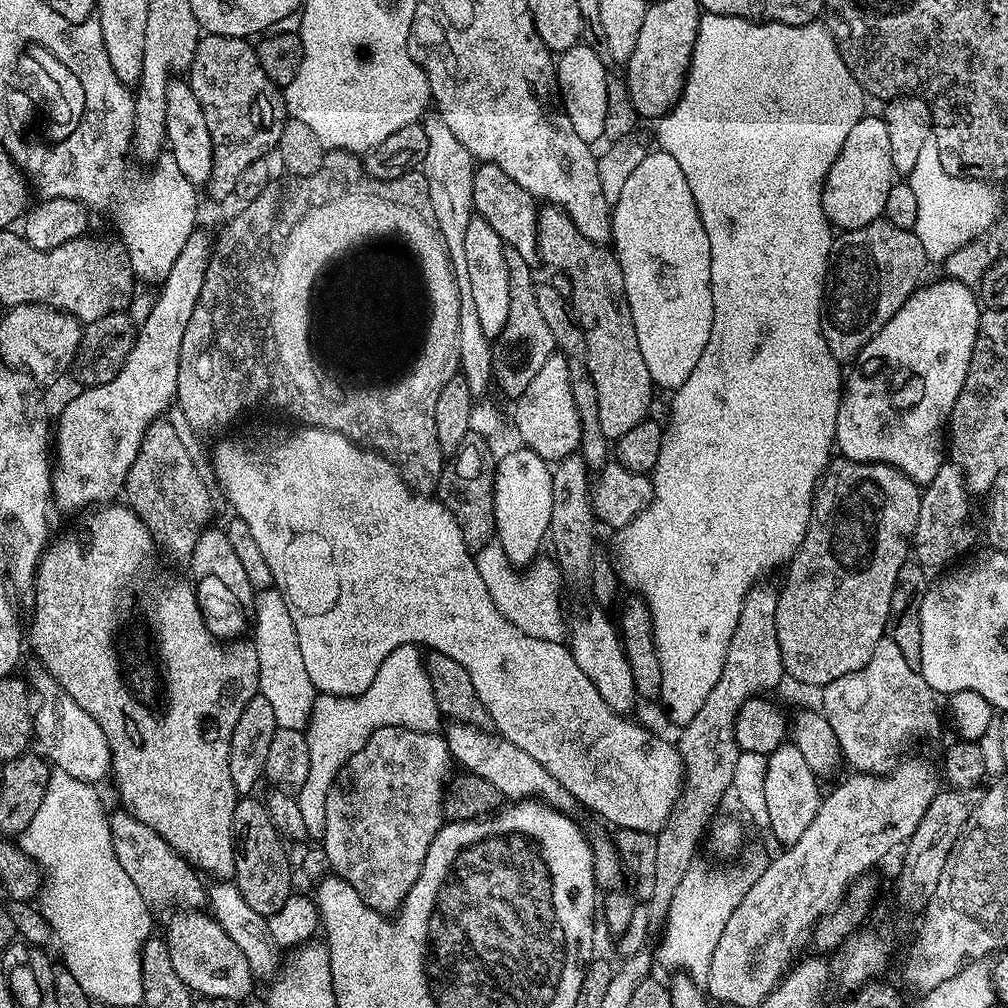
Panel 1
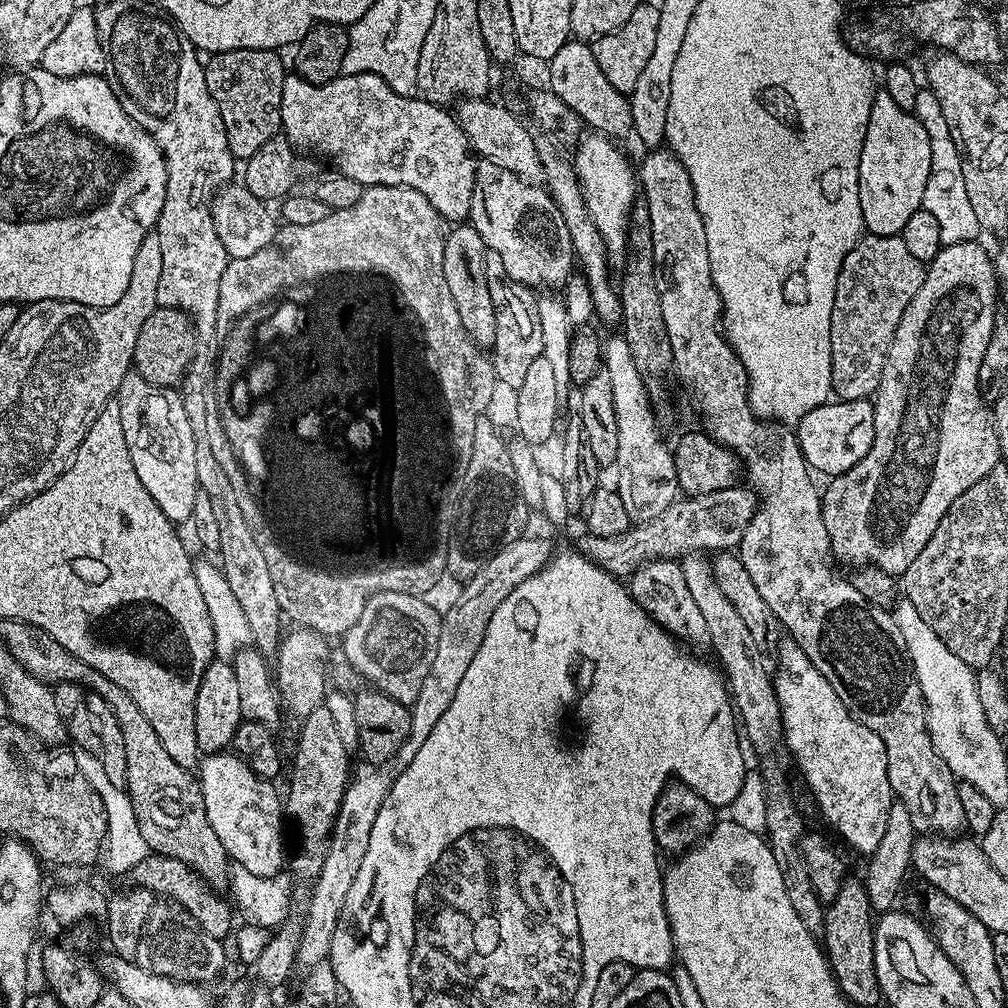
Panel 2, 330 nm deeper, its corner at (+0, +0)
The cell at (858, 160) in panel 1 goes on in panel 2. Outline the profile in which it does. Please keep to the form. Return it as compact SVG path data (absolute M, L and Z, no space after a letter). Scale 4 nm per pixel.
M885 90L872 97L870 122L866 126L866 138L862 142L862 158L858 166L860 189L858 202L862 202L862 218L865 229L873 236L899 236L903 233L910 214L923 205L926 182L930 178L931 148L929 135L913 111L903 109L890 98Z

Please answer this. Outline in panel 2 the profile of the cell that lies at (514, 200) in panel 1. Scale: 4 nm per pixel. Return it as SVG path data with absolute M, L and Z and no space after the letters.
M354 72L351 74L341 74L335 80L325 84L311 84L306 82L301 76L295 74L285 75L282 82L282 106L280 107L280 127L283 135L287 136L292 143L293 149L301 153L312 151L317 152L320 156L325 156L333 164L335 171L346 178L354 178L354 182L365 186L406 186L418 190L434 210L443 216L448 222L464 222L472 215L472 199L474 198L474 174L476 173L476 162L478 156L473 151L472 144L468 141L462 126L459 124L457 117L453 115L447 107L439 104L431 104L428 100L417 98L416 96L403 96L394 91L381 76L375 76L372 72Z

